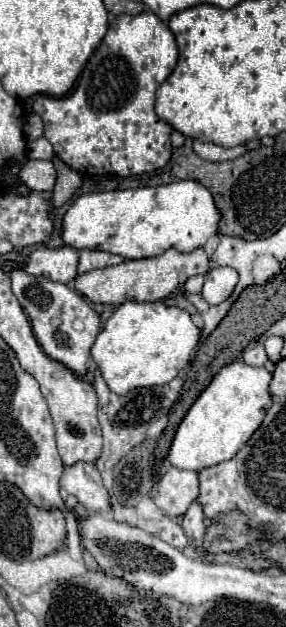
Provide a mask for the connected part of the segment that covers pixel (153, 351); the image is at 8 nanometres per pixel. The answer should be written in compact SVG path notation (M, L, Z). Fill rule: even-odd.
M126 300L106 320L104 330L98 334L98 338L92 346L92 358L98 364L98 370L102 372L108 388L116 394L128 394L134 388L166 384L172 378L176 378L178 374L182 374L190 362L192 352L198 346L198 340L200 340L200 328L192 322L192 318L186 310L176 308L176 306L166 306L164 301L142 304L142 302Z

